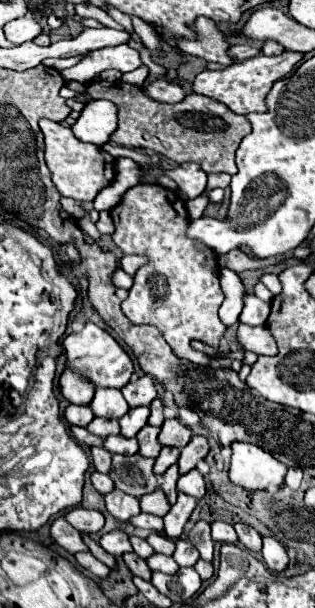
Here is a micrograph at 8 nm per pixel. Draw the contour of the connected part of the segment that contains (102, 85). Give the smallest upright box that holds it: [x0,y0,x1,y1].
[77,80,251,174]

